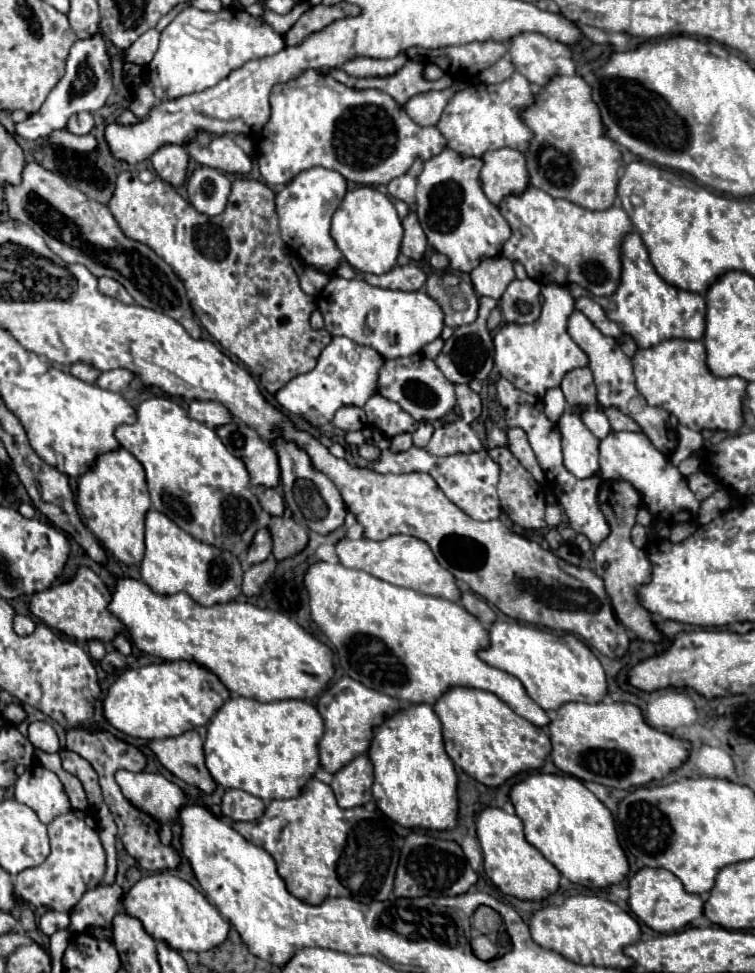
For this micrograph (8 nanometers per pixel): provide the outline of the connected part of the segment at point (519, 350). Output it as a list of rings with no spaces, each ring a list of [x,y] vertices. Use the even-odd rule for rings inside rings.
[[[547,284],[541,288],[543,310],[533,324],[505,324],[495,334],[495,366],[499,374],[507,378],[515,388],[531,392],[533,396],[543,398],[547,390],[557,388],[563,376],[575,368],[587,366],[587,354],[573,342],[567,334],[567,320],[575,310],[575,300],[565,286]]]

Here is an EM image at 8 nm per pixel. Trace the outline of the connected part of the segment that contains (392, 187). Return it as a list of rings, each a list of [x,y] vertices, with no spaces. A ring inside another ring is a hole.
[[[415,160],[415,164],[399,178],[393,178],[389,184],[387,184],[387,190],[393,198],[397,200],[403,200],[407,202],[411,208],[415,206],[415,184],[417,184],[417,176],[419,172],[423,170],[423,162],[421,160]]]

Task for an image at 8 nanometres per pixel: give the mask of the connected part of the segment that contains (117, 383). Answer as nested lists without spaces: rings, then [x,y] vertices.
[[[117,368],[117,370],[109,370],[109,372],[101,372],[101,376],[97,378],[97,386],[111,390],[111,392],[121,392],[131,384],[133,378],[135,378],[135,374],[131,370]]]

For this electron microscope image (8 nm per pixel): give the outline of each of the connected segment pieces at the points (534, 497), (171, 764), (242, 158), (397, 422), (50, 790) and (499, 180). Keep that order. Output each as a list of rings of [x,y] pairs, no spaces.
[[[491,448],[489,456],[501,466],[501,480],[499,480],[499,500],[501,508],[507,512],[507,516],[519,524],[525,530],[541,530],[545,528],[545,492],[543,486],[539,486],[533,476],[515,460],[515,456],[509,452],[509,448]]]
[[[189,730],[175,738],[151,740],[147,742],[147,746],[155,752],[159,762],[177,778],[197,786],[205,794],[211,794],[215,790],[215,782],[205,768],[201,736],[195,730]]]
[[[229,134],[215,136],[209,146],[199,146],[197,140],[189,140],[185,150],[197,164],[217,168],[227,174],[247,174],[251,170],[251,158],[233,142]]]
[[[379,394],[371,396],[363,410],[367,412],[367,422],[381,430],[387,438],[395,438],[405,432],[415,432],[419,428],[417,420],[411,420],[411,416],[403,412],[395,402]]]
[[[39,762],[29,764],[23,776],[19,776],[15,784],[15,800],[27,804],[43,824],[71,812],[69,798],[57,774],[43,768]]]
[[[513,148],[489,150],[481,156],[481,186],[485,196],[499,204],[507,194],[519,194],[529,184],[529,174],[525,168],[525,156]]]

